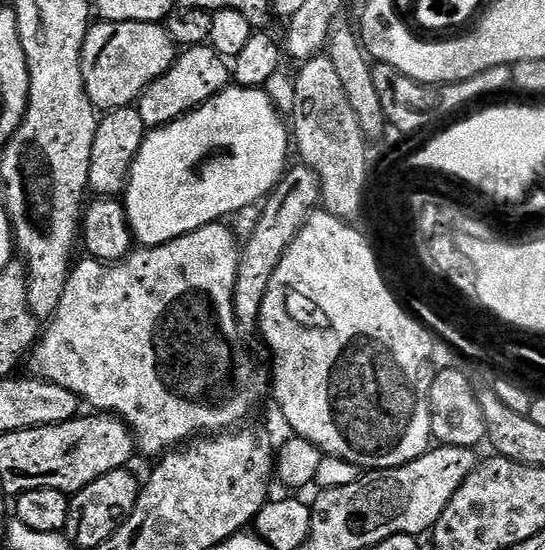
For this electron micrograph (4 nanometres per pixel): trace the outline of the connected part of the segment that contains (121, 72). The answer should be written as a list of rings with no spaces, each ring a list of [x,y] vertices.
[[[148,22],[91,23],[82,47],[84,86],[95,109],[133,105],[142,91],[165,74],[176,59],[176,45],[162,24]]]

